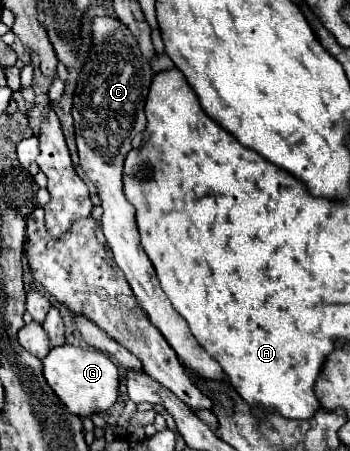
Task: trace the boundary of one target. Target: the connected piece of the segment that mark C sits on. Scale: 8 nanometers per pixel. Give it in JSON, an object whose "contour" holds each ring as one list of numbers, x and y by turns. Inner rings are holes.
{"contour":[[95,16,91,24,91,48,87,62,77,78,77,88,73,94,73,120,75,138,81,158,81,168,87,178,97,186,101,206,105,210,101,218,103,234,113,252,115,264,125,272,125,278,135,292,141,308,147,312,153,326,165,336,169,346,175,350,179,360,203,380,223,380,223,368,213,360,201,344,193,338,187,322,171,306,167,294,163,294,155,268,151,266,145,250,139,246,139,232,135,226,135,208,127,202,123,194,123,160,131,150,131,140,137,132,145,130,143,104,151,86,151,66,141,56,137,40,127,30,127,26,111,16]]}

